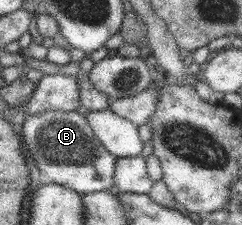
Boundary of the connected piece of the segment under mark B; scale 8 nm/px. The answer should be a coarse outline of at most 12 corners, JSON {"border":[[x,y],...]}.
{"border":[[83,115],[25,117],[43,180],[77,194],[113,184],[111,155]]}

